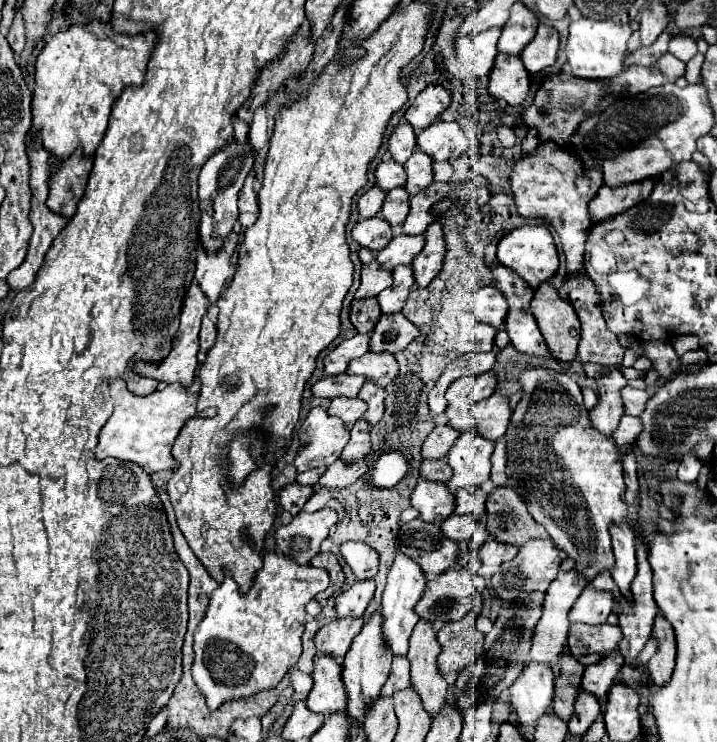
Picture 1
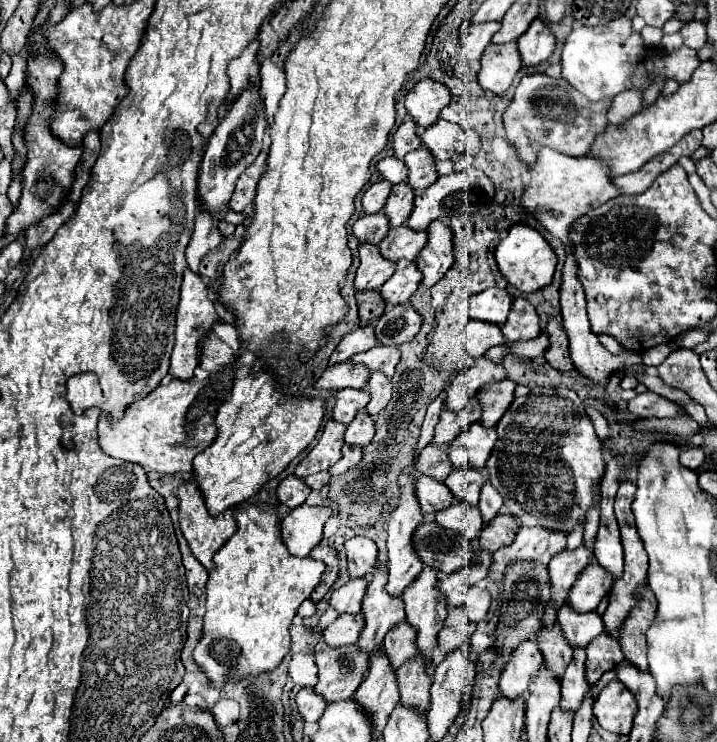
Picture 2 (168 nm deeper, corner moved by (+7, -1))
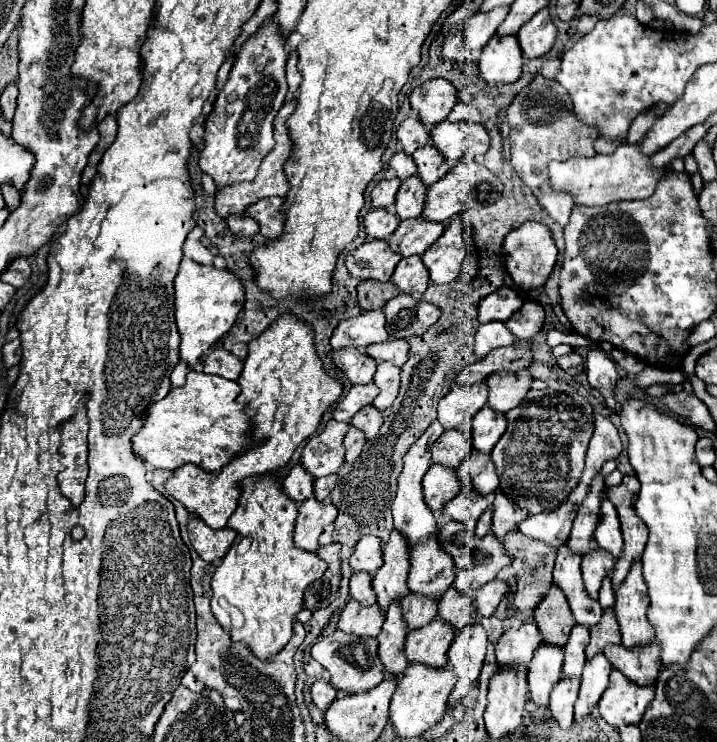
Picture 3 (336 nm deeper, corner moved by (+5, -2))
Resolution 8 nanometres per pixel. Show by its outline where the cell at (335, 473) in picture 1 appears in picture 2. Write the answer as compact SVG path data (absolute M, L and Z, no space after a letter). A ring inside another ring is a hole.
M343 445L343 455L341 455L341 459L339 459L331 469L329 469L329 473L331 473L333 477L343 475L343 473L347 473L349 469L357 467L359 461L361 461L361 447Z

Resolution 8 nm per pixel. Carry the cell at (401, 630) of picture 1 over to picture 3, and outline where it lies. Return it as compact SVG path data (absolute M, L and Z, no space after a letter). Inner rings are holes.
M439 420L431 422L431 426L425 430L425 434L407 450L407 454L405 454L405 458L403 458L403 462L405 462L403 472L401 472L399 478L397 478L397 496L395 496L395 500L393 500L391 510L393 510L395 528L397 528L401 534L405 534L405 538L407 538L407 542L409 542L411 548L413 548L417 542L421 542L421 540L425 540L427 536L431 536L431 534L437 532L437 520L435 520L433 512L427 508L427 504L425 504L425 500L423 500L421 480L423 480L425 472L429 470L429 466L433 464L433 462L431 462L431 444L441 436L441 432L443 432L443 426L439 424Z

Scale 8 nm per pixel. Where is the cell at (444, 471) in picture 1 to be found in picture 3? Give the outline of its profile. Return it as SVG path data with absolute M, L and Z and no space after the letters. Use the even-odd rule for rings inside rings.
M453 428L453 430L445 430L439 436L439 440L431 446L431 456L433 462L437 464L457 468L467 458L469 450L471 450L471 442L465 438L463 430Z

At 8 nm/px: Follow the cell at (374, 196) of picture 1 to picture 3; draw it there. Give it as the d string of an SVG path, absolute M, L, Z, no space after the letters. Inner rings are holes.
M383 178L371 192L371 200L373 200L373 206L375 208L391 208L393 202L395 202L395 194L401 186L401 180L399 178Z

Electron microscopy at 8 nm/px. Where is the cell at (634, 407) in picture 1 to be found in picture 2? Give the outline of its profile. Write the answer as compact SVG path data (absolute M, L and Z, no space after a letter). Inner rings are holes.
M651 391L639 393L635 399L627 401L627 409L629 413L647 419L647 417L677 417L679 413L679 405L671 403L669 399L655 395Z

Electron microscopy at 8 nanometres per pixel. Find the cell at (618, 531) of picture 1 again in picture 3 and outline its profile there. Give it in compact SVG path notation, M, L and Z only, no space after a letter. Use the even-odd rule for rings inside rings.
M607 500L601 504L601 522L595 528L595 540L597 540L599 548L611 552L613 556L619 556L619 552L623 548L619 518L617 518L615 506Z

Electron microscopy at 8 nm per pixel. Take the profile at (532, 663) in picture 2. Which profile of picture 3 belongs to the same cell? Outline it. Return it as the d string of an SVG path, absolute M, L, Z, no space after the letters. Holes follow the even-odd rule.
M533 622L523 624L517 630L505 630L495 646L497 654L497 664L513 664L513 662L529 662L537 646L541 644L539 630L535 628Z

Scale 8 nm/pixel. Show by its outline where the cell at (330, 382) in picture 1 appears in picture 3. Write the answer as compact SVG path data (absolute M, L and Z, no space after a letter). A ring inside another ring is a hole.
M339 348L333 350L333 360L339 370L343 370L351 384L369 384L373 382L377 362L359 348Z

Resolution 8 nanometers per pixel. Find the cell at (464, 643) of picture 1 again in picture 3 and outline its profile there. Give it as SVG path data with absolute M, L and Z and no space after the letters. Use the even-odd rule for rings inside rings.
M451 586L439 600L439 618L447 620L459 632L463 626L475 622L475 602Z

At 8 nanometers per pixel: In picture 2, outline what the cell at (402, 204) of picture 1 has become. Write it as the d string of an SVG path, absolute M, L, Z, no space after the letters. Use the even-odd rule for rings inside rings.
M407 183L393 185L391 195L383 207L383 213L389 217L391 227L399 227L409 219L413 211L413 197L413 189Z

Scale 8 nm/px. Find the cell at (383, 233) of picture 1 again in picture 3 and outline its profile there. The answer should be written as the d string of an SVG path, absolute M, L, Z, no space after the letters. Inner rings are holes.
M379 208L379 210L371 210L365 214L363 218L363 224L365 224L365 230L371 238L383 238L383 240L389 240L389 236L397 230L399 226L399 218L397 214L385 210L385 208Z

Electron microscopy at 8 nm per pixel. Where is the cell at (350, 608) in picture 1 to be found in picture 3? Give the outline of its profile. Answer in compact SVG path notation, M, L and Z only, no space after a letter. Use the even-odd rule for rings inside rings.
M355 572L351 576L351 596L365 606L375 604L375 592L371 588L371 580L373 580L373 574L367 574L367 572Z

